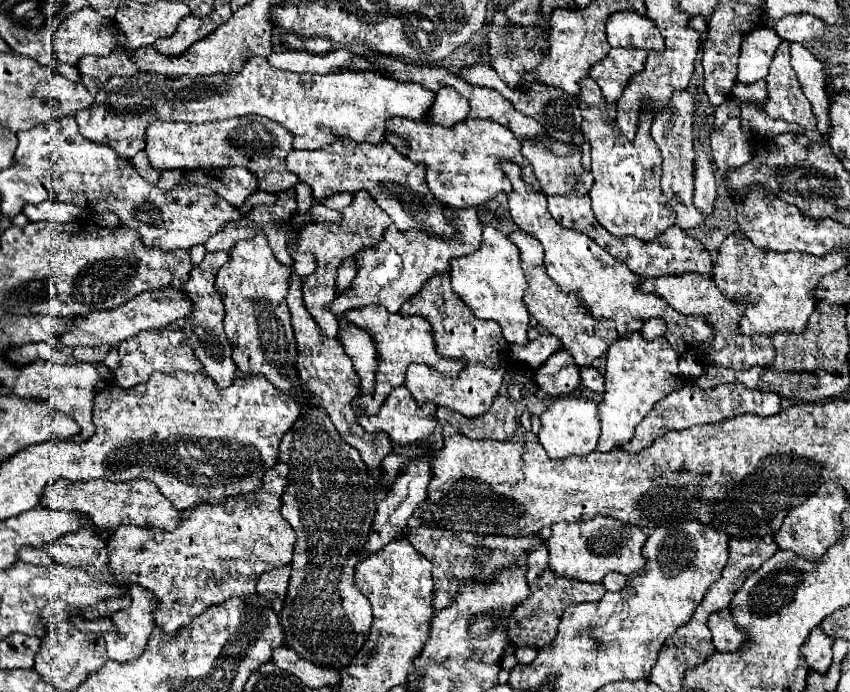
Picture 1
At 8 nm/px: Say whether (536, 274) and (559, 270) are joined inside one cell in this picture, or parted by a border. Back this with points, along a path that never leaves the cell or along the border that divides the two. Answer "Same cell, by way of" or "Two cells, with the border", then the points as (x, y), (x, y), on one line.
Two cells, with the border (542, 246), (545, 250), (544, 264), (552, 280), (565, 293), (576, 293)

